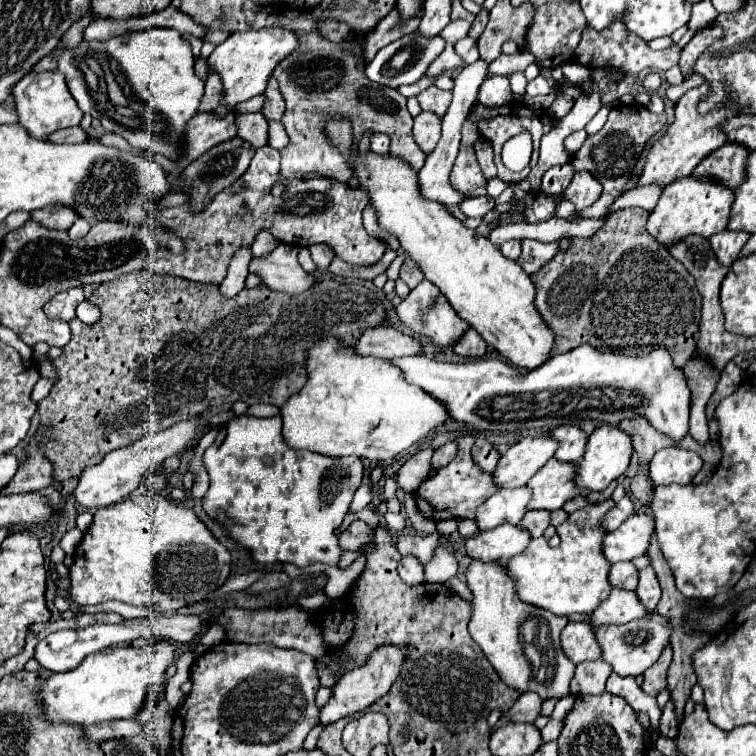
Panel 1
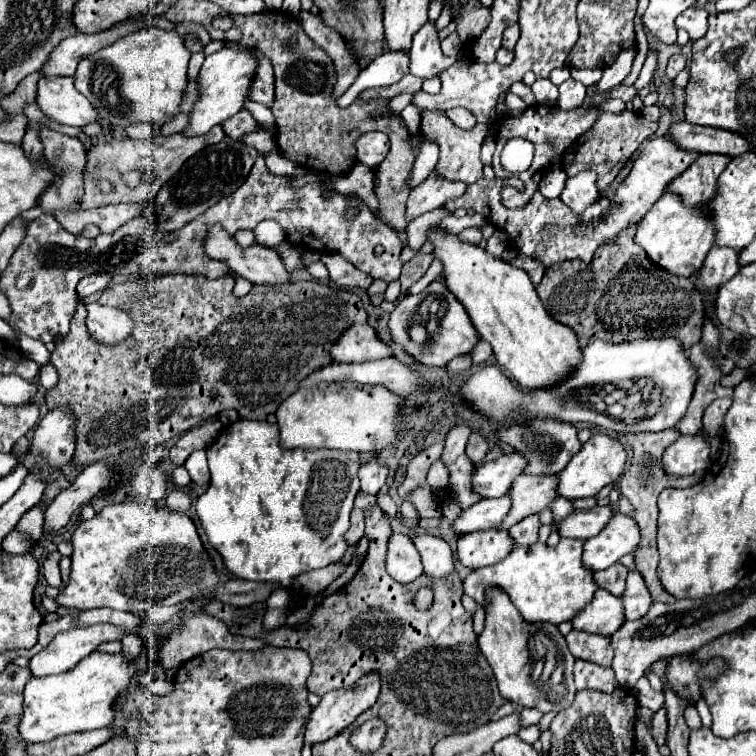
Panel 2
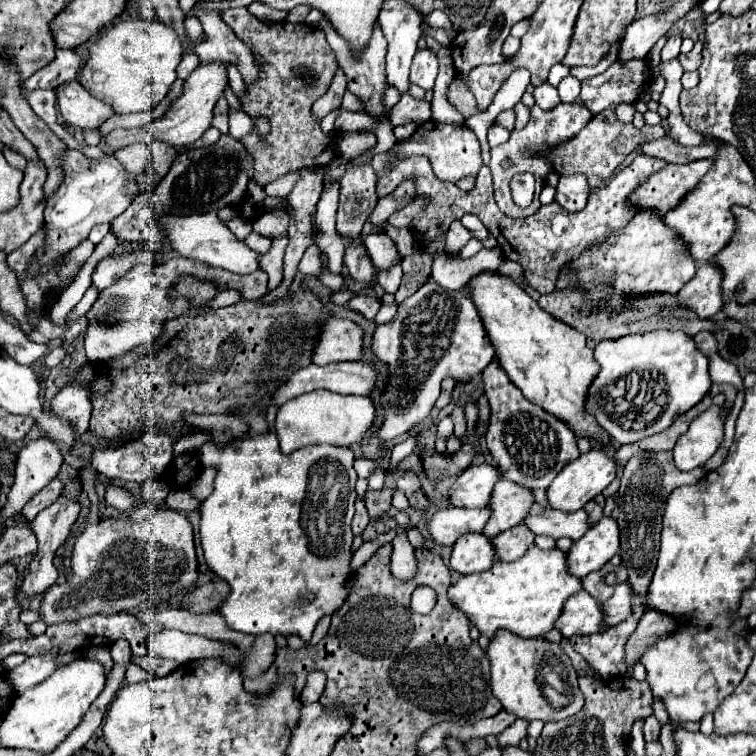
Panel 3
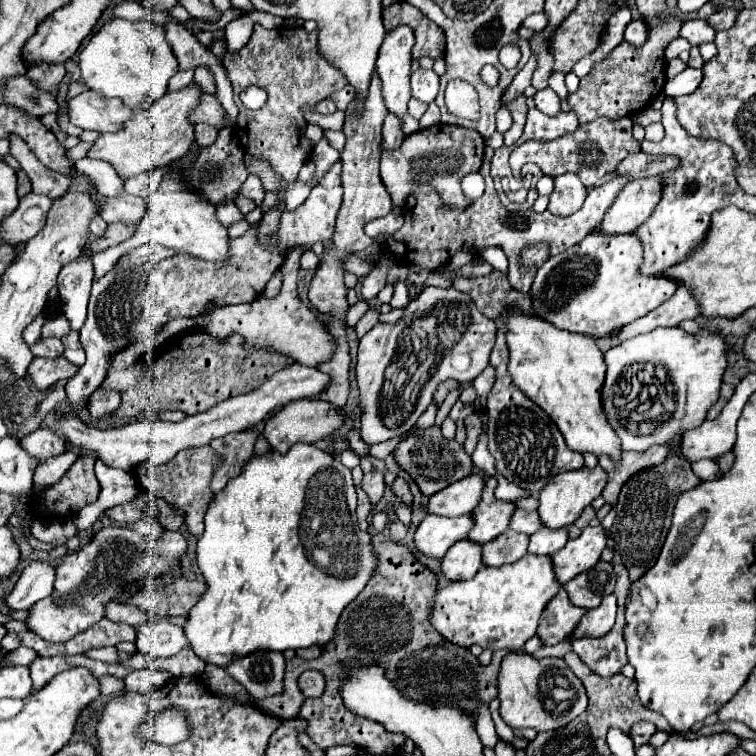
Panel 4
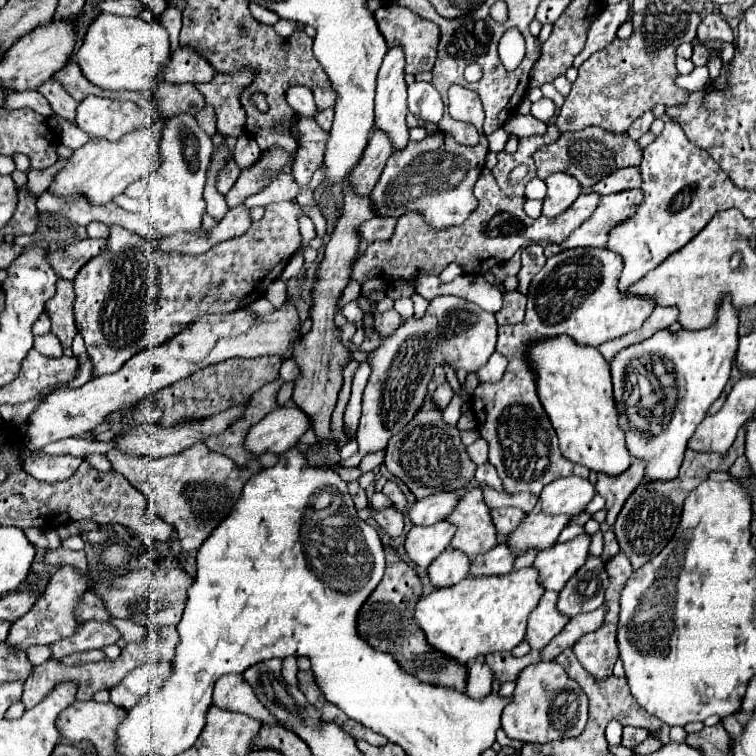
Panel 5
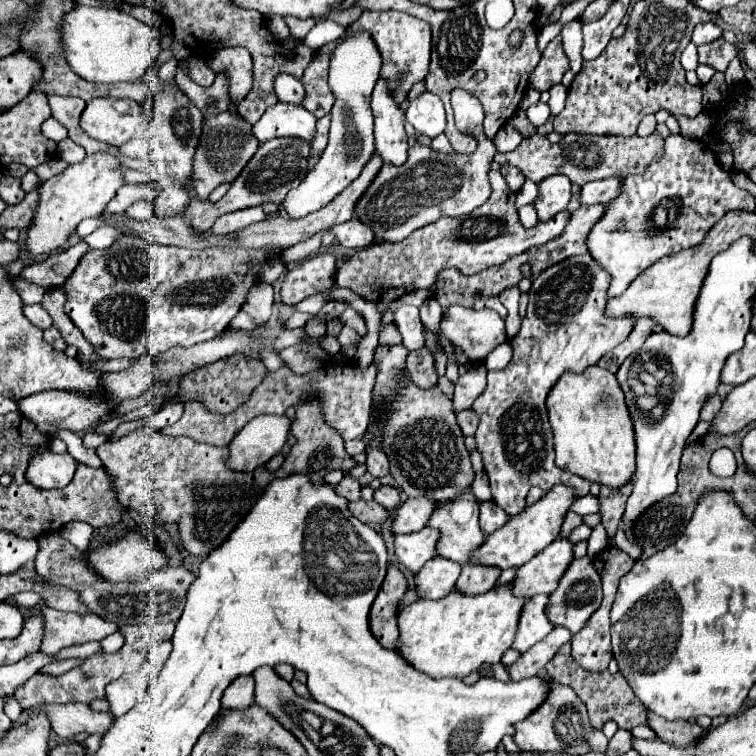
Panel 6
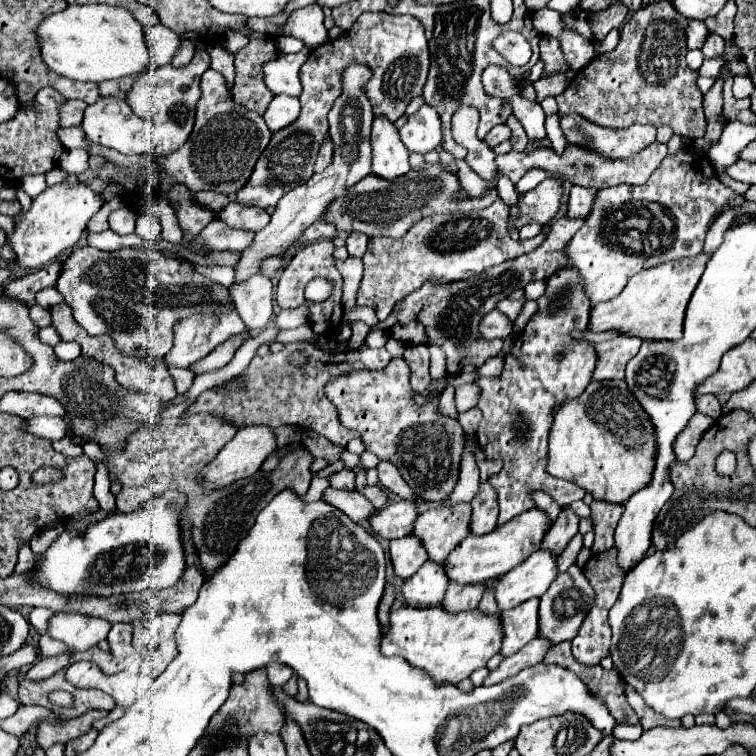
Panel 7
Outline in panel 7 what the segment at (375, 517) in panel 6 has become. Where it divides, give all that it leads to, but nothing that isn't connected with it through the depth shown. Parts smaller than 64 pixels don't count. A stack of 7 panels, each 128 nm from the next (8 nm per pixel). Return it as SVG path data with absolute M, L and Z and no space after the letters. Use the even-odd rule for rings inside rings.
M328 488L324 492L324 500L332 506L336 506L338 510L342 510L346 516L350 516L354 522L364 522L368 520L368 516L372 516L372 512L376 510L372 506L372 502L368 498L364 498L358 490L334 490Z

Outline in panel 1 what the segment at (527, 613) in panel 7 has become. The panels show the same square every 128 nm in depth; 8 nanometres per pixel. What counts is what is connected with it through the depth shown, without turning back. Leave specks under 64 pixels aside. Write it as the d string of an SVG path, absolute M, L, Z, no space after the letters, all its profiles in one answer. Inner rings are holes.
M614 588L608 596L608 600L604 604L600 604L594 612L592 612L592 628L598 628L602 624L628 624L632 620L638 620L638 618L644 618L648 614L654 614L654 612L648 612L648 608L644 608L640 604L640 598L636 596L636 592L624 592L620 588Z

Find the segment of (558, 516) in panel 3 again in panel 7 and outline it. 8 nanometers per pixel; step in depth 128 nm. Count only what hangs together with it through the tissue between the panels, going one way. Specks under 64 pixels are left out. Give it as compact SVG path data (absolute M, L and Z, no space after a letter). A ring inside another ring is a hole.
M486 482L480 484L480 490L470 504L472 504L472 534L492 532L498 520L498 502L492 486Z

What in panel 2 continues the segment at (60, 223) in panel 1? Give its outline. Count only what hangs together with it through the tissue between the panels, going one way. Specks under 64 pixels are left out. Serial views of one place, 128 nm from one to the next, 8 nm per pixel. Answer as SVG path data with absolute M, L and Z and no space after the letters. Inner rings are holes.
M44 128L40 132L40 140L42 140L44 148L46 148L44 150L46 158L50 162L54 162L58 176L56 176L54 184L44 192L44 196L40 196L38 206L44 212L54 212L54 210L72 212L72 210L78 210L80 208L80 192L84 192L82 170L84 170L84 164L86 164L86 146L82 144L82 140L72 138L72 136L66 136L66 134L60 134L60 132L50 130L50 128Z

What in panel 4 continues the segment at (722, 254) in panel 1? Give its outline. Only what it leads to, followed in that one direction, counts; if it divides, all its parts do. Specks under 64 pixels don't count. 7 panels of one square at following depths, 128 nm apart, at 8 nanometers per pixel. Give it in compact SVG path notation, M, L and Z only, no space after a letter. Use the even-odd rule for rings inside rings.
M680 286L670 300L648 312L648 316L642 316L640 320L626 324L620 332L620 336L610 340L610 346L620 344L626 338L646 334L658 326L678 326L682 320L696 318L700 314L700 304L696 304L696 298L692 296L692 290L688 286Z

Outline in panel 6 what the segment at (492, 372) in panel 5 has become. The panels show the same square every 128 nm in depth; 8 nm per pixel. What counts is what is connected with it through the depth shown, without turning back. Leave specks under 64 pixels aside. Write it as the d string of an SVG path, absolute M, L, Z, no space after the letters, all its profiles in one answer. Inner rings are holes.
M504 342L494 352L488 354L488 358L484 360L484 366L486 366L486 370L500 370L500 368L508 366L510 356L512 356L512 348L508 342Z

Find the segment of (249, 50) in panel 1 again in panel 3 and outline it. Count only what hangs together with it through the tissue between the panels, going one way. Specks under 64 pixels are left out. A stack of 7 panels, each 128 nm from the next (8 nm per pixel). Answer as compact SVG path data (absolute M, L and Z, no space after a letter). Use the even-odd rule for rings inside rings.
M208 62L208 64L200 64L188 78L184 84L184 92L182 96L170 106L170 110L160 118L154 120L146 126L140 128L120 128L120 130L112 130L110 134L106 134L104 142L110 146L110 150L120 150L126 148L132 142L146 142L150 144L152 140L162 140L172 144L174 148L178 146L186 146L196 142L210 126L212 126L212 116L214 116L214 106L218 102L220 96L224 96L226 88L228 88L228 62Z

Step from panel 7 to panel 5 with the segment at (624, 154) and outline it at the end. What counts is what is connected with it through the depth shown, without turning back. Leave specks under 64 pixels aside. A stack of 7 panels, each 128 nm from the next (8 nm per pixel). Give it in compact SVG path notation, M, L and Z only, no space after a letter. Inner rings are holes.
M652 112L642 114L638 120L634 120L634 122L632 122L632 126L628 128L628 134L630 134L634 140L638 140L642 134L646 134L646 132L650 130L652 120L654 120L654 114L652 114Z

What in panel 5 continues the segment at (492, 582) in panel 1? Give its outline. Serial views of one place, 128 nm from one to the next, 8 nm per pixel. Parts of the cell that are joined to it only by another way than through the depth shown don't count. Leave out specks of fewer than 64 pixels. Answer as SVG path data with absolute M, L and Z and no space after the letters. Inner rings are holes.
M538 662L530 664L516 678L516 688L510 704L502 712L502 730L516 740L546 744L556 738L576 736L586 726L588 698L560 664Z

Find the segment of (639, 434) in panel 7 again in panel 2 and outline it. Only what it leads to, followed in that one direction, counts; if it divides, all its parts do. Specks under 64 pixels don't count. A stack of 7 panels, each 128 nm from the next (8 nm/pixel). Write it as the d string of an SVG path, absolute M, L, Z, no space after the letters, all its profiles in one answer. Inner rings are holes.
M432 226L426 232L426 242L434 246L432 256L444 266L442 282L466 308L478 334L492 346L498 364L522 388L552 386L568 376L582 356L576 334L548 316L528 272L492 256L478 244L464 242L442 226Z

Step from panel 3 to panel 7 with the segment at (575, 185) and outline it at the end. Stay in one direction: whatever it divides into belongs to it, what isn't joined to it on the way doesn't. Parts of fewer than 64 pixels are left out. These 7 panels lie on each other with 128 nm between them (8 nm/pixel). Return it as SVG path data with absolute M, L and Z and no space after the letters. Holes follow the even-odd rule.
M546 178L540 182L534 190L522 194L520 198L520 218L518 218L518 228L530 222L546 224L550 222L562 202L562 180L558 178Z

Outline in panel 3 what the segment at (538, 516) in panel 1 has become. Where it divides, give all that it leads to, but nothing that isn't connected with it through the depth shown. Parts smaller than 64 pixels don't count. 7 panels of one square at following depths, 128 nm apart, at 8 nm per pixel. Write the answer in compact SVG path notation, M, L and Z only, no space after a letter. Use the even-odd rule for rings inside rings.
M518 524L492 538L498 558L506 560L506 562L520 558L532 542L534 542L534 532L528 532L528 528L524 528L524 524Z

